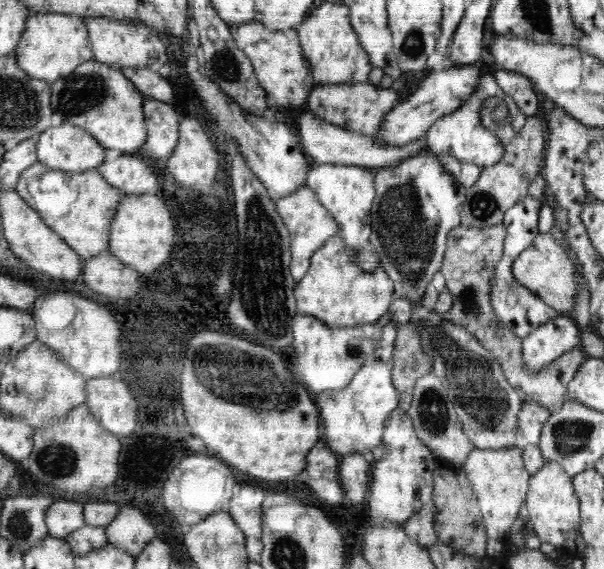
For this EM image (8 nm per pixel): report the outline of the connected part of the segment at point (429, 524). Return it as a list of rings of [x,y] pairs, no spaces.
[[[430,499],[406,520],[405,534],[423,547],[430,547],[430,544],[438,540],[435,530],[436,520],[436,505]]]

